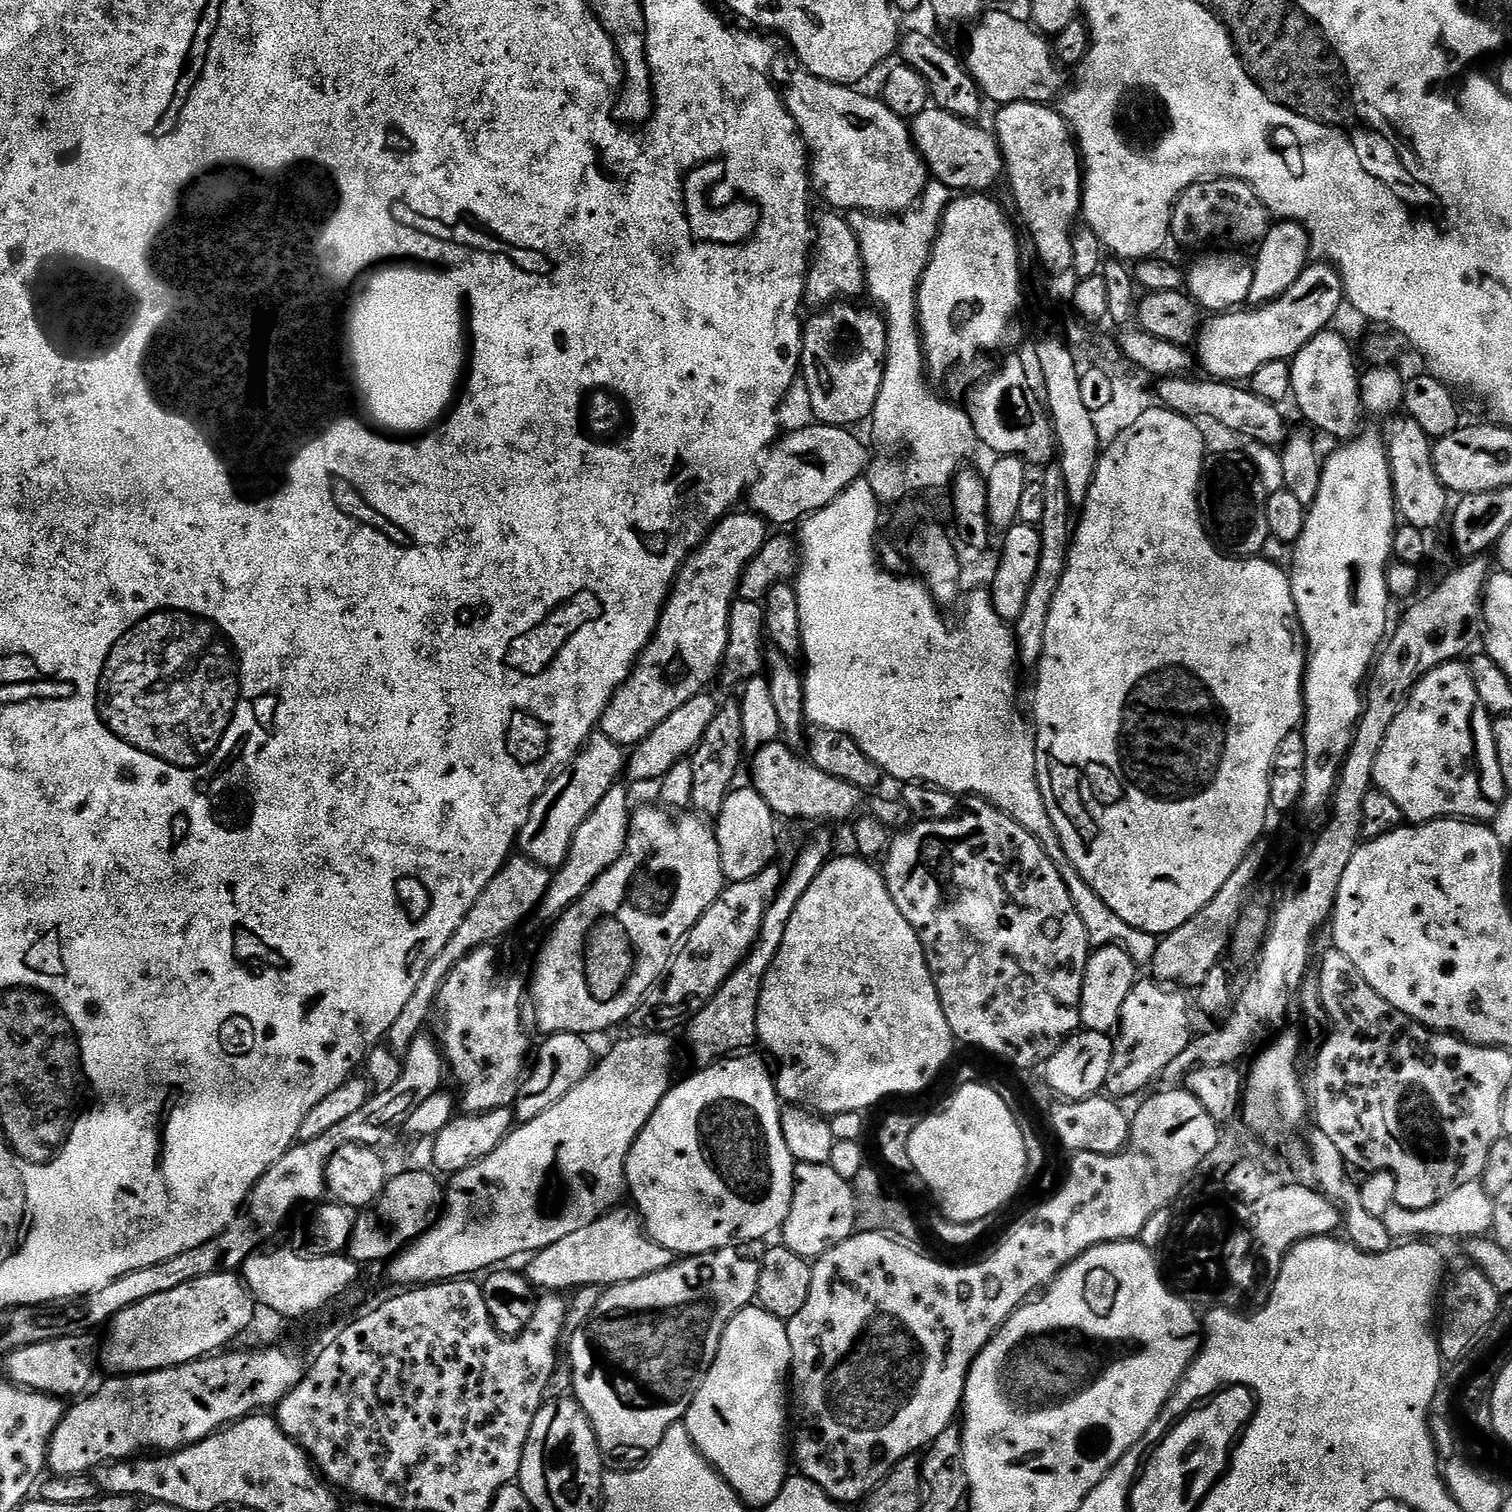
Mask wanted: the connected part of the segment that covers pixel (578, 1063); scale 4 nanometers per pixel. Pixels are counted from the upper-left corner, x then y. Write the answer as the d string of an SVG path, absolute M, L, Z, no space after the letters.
M554 1032L543 1037L540 1045L535 1045L530 1056L530 1063L520 1081L520 1089L516 1095L514 1116L520 1124L538 1118L538 1114L550 1110L554 1102L566 1098L582 1078L586 1078L594 1067L592 1048L585 1037L578 1032Z

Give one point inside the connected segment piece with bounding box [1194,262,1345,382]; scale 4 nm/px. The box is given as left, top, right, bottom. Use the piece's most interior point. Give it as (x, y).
(1234, 345)

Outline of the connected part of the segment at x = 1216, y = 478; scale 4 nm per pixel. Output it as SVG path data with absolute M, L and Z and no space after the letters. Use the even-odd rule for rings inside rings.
M1243 451L1205 455L1196 497L1204 531L1227 555L1256 558L1270 544L1266 526L1268 492L1262 486L1256 467Z

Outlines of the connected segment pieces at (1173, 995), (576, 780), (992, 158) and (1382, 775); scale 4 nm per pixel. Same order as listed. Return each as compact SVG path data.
M1137 979L1130 994L1126 994L1126 1002L1122 1002L1120 1027L1114 1036L1116 1049L1106 1085L1107 1095L1112 1098L1139 1097L1147 1084L1163 1077L1166 1066L1170 1066L1194 1039L1194 1031L1188 1025L1188 1000L1184 997L1187 995L1155 979L1147 979Z
M593 732L587 744L576 753L572 763L560 769L542 790L540 797L532 803L532 809L528 811L518 837L519 855L549 870L562 867L578 826L590 818L590 810L602 802L606 790L618 783L625 766L625 749L606 738L604 732Z
M929 106L910 121L912 140L934 177L935 183L944 184L956 194L984 194L1005 175L1004 155L995 135L979 123L964 120L946 110Z
M1453 662L1430 670L1409 692L1398 718L1394 718L1390 730L1386 730L1382 750L1378 750L1374 761L1373 785L1390 794L1408 824L1425 824L1431 820L1491 822L1506 795L1498 754L1494 750L1492 721L1493 717L1478 698L1478 690L1474 690L1470 682L1467 663Z

